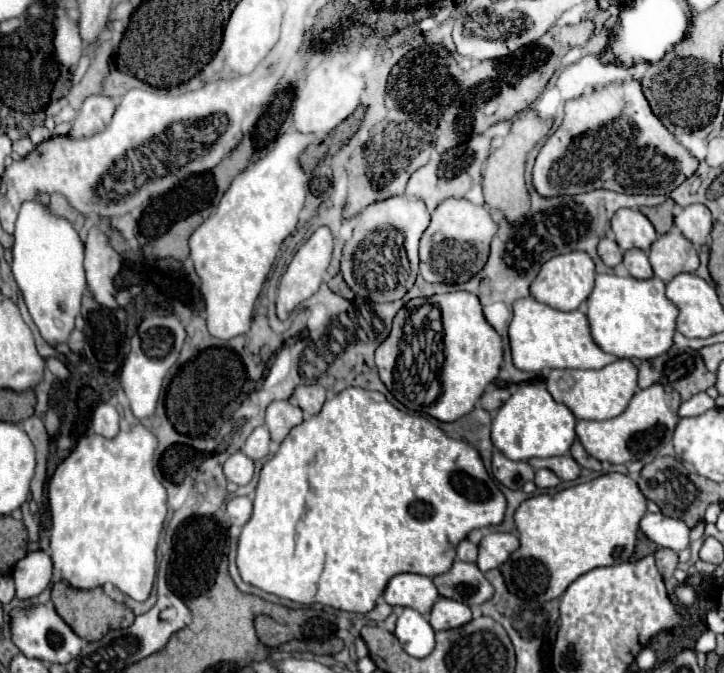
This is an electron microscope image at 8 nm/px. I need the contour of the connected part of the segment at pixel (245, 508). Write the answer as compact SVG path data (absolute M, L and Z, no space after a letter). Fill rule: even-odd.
M236 496L226 504L226 512L228 512L232 524L244 526L252 514L252 500L246 496Z

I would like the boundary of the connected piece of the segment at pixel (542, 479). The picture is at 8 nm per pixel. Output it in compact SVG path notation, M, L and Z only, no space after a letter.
M536 470L534 482L536 482L538 488L552 488L552 486L560 484L560 478L550 470Z

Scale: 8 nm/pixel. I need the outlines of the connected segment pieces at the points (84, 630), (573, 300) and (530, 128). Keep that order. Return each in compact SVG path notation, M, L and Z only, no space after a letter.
M62 580L54 582L54 586L52 586L52 604L70 628L78 636L82 636L90 642L102 640L104 634L112 628L112 624L116 626L116 618L118 618L118 628L122 626L124 618L126 618L126 626L130 626L134 622L134 612L128 606L118 604L110 596L106 596L100 586L94 588L94 590L74 590L68 582L62 582Z
M570 252L570 254L560 254L554 256L550 262L542 264L542 270L538 272L538 276L534 278L534 282L530 284L530 294L542 302L548 304L550 308L556 310L580 310L582 314L586 314L586 308L578 308L588 296L590 290L594 288L594 262L588 254L582 252Z
M530 108L520 112L516 118L514 118L514 124L512 124L512 130L510 134L504 138L504 144L494 150L486 162L486 168L484 168L484 178L482 178L482 186L484 186L484 198L486 198L486 204L490 208L500 208L506 218L510 222L516 222L520 218L524 218L524 214L528 212L530 208L530 194L528 194L528 188L526 188L526 180L524 180L524 164L526 164L526 154L534 148L534 144L544 138L544 134L548 134L552 126L552 120L542 120L538 118Z

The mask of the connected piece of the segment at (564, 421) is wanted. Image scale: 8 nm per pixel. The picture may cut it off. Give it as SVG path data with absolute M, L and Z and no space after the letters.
M520 382L518 390L498 408L492 418L492 444L510 460L552 458L570 450L576 432L576 418L564 404L554 402L544 382Z

